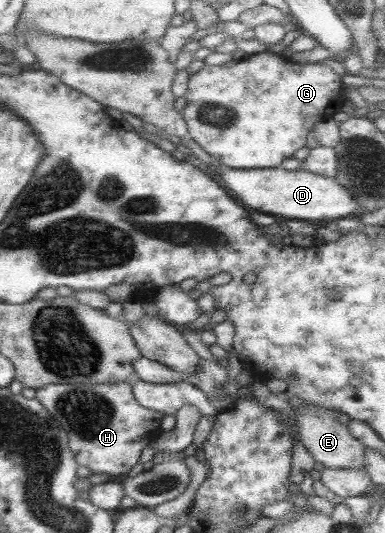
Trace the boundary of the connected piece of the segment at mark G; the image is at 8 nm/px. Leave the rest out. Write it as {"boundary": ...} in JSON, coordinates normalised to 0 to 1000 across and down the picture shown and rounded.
{"boundary":[[[694,96],[670,101],[644,103],[636,111],[610,116],[605,122],[525,122],[525,128],[496,139],[483,154],[483,171],[478,173],[478,188],[483,195],[473,203],[470,216],[483,238],[486,257],[501,263],[545,296],[566,300],[577,311],[603,315],[608,319],[655,319],[655,317],[691,317],[722,313],[730,304],[758,293],[758,287],[774,280],[795,276],[795,253],[805,248],[808,236],[818,229],[836,229],[860,221],[870,210],[883,208],[891,189],[888,173],[894,159],[886,154],[886,143],[868,137],[857,126],[834,120],[758,120],[732,105]]]}

